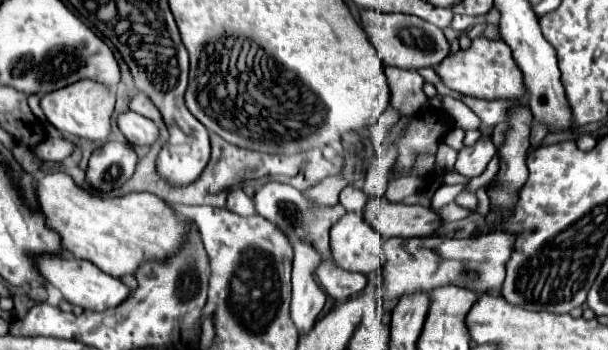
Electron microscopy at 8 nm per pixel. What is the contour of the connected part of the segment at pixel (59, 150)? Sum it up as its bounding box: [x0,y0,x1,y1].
[37,139,73,161]

